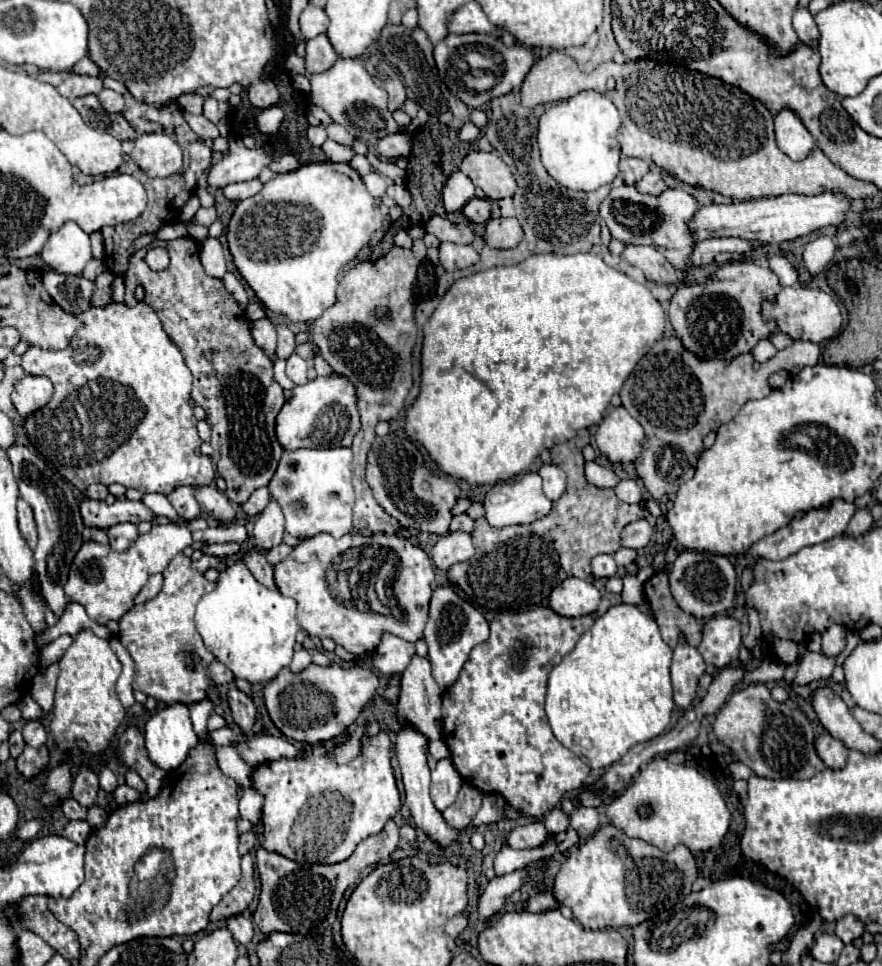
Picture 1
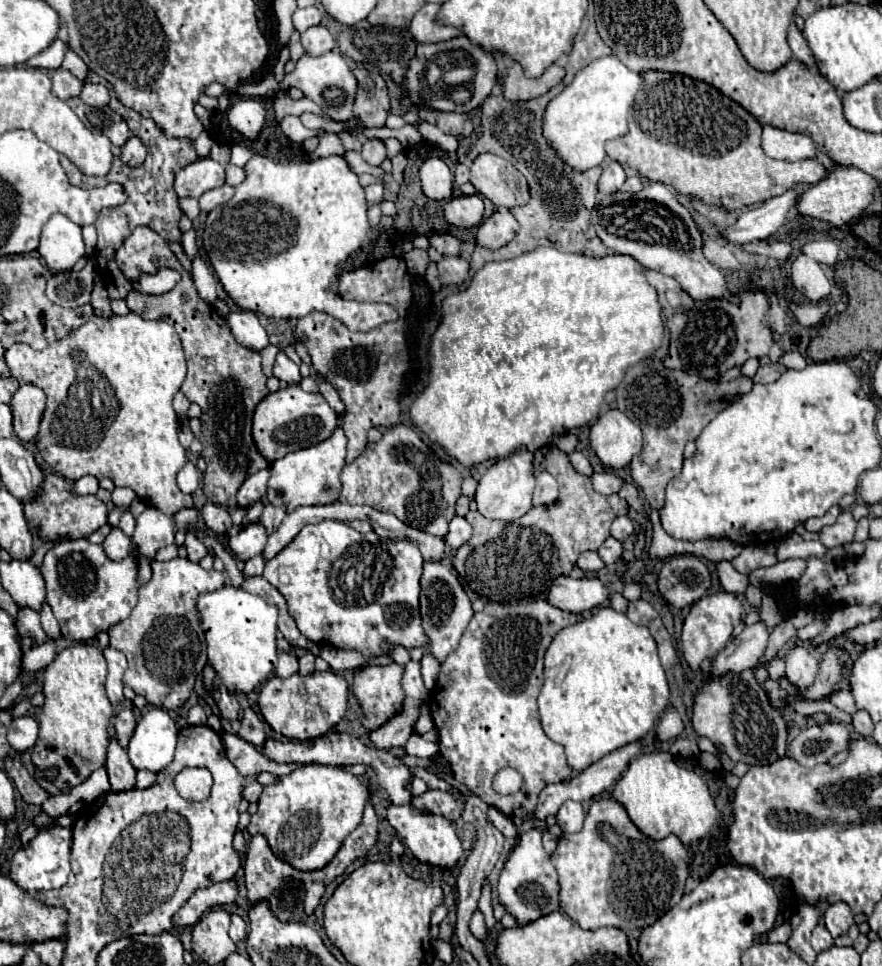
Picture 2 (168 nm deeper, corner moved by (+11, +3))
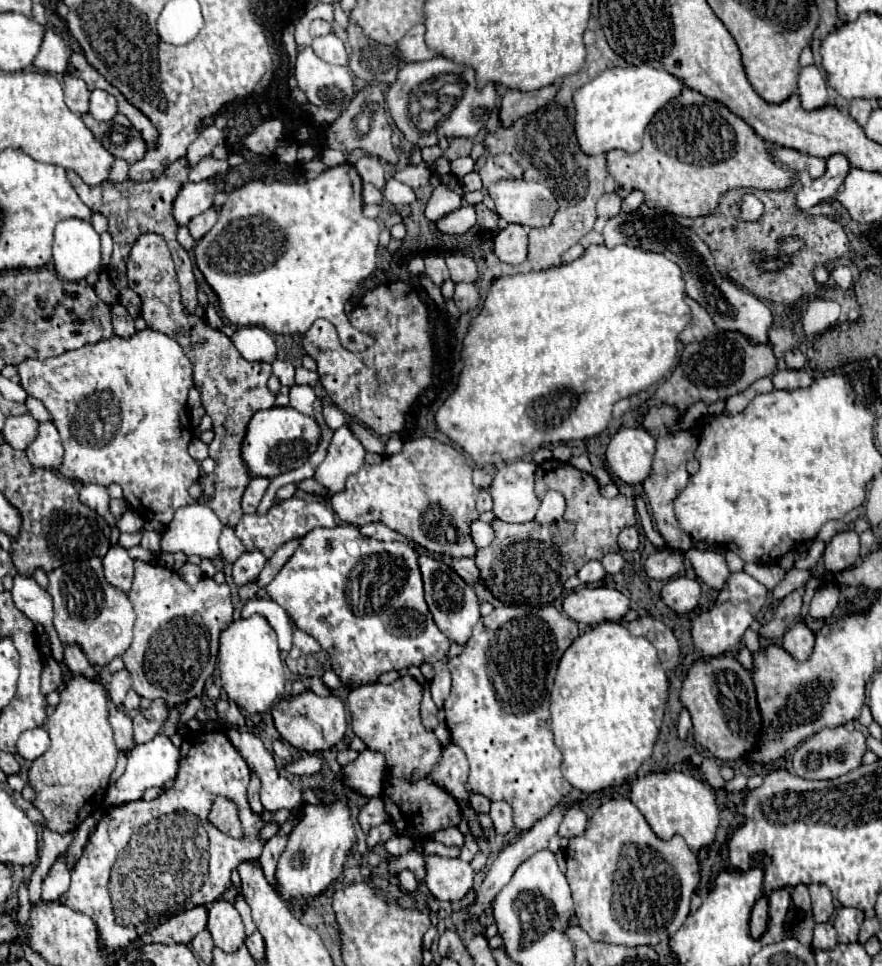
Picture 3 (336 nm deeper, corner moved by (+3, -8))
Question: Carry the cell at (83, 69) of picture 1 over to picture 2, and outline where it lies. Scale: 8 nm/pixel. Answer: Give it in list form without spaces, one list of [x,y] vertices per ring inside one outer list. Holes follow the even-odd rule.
[[[55,40],[55,44],[51,44],[51,48],[47,48],[47,52],[41,52],[39,56],[33,56],[31,60],[27,60],[27,66],[31,68],[59,68],[63,58],[67,54],[67,44],[61,40]]]

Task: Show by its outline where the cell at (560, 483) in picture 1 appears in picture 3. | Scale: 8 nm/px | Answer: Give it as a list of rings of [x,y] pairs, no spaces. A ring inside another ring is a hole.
[[[549,491],[543,497],[543,501],[541,501],[541,507],[537,511],[535,521],[541,523],[541,525],[553,523],[553,521],[563,517],[563,511],[565,511],[565,499],[563,499],[563,495],[557,493],[557,491]]]

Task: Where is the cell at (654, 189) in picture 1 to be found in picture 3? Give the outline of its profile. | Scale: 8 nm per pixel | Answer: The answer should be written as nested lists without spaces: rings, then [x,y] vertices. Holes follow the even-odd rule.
[[[631,191],[621,203],[621,211],[623,213],[633,213],[633,211],[639,209],[641,203],[643,203],[643,193],[641,191]]]

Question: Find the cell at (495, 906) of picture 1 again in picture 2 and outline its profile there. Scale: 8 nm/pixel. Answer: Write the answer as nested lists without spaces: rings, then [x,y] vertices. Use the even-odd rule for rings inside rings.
[[[475,910],[473,916],[471,916],[471,922],[469,922],[469,930],[475,938],[483,940],[485,934],[487,934],[487,928],[485,928],[485,918],[483,918],[483,912],[481,910]]]

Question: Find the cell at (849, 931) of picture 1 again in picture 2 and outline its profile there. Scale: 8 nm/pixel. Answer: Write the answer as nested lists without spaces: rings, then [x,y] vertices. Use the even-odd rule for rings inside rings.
[[[839,902],[839,904],[831,904],[825,910],[823,920],[825,920],[825,926],[831,932],[831,936],[837,938],[849,930],[849,926],[853,924],[853,914],[845,902]]]

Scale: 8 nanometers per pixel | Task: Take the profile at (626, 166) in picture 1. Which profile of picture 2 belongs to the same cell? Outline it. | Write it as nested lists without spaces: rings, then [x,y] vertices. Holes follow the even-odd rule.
[[[609,160],[603,166],[603,174],[599,178],[599,190],[605,192],[605,194],[613,194],[613,192],[621,190],[625,178],[627,178],[627,174],[625,174],[623,164],[619,164],[615,160]]]

